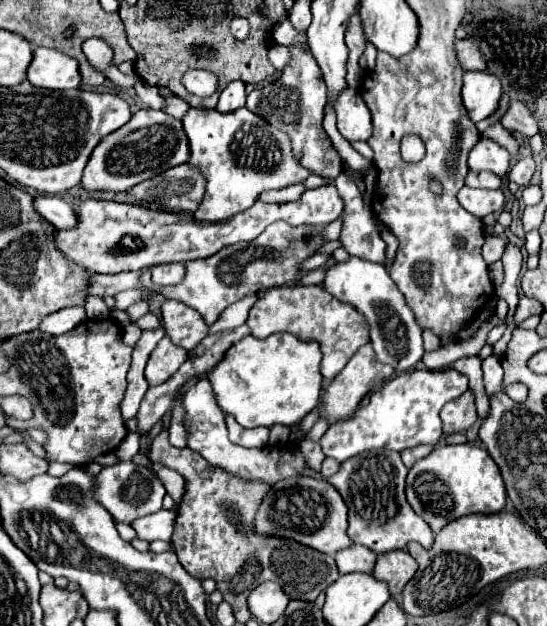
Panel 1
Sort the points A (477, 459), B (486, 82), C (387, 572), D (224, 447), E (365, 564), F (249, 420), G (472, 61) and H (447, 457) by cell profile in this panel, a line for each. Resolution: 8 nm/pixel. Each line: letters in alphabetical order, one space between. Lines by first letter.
A H
B
C
D
E
F
G

